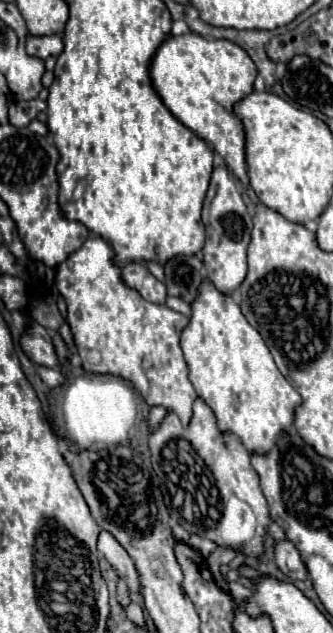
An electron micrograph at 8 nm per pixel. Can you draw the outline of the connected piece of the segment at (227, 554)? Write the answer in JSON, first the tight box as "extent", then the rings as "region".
{"extent":[206,547,236,580],"region":[[[218,547],[206,559],[208,560],[208,568],[210,569],[215,580],[221,578],[220,565],[222,563],[230,563],[236,557],[236,549],[230,547]]]}

